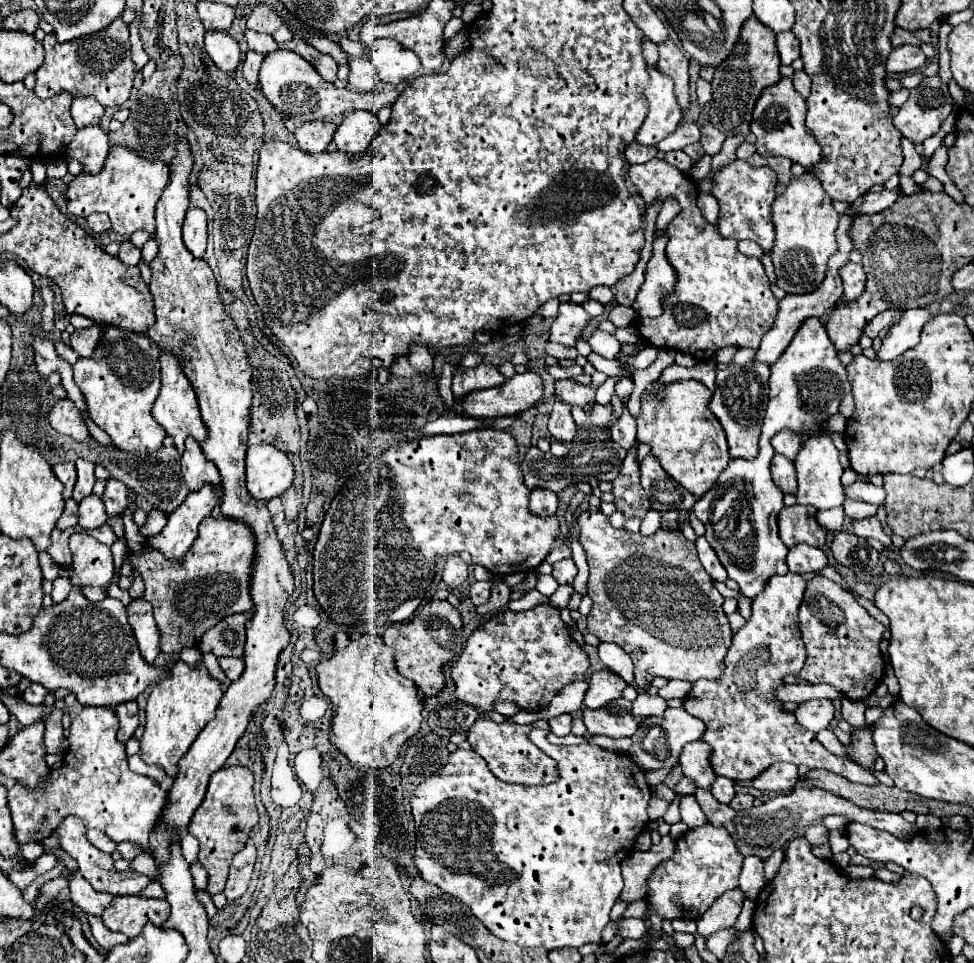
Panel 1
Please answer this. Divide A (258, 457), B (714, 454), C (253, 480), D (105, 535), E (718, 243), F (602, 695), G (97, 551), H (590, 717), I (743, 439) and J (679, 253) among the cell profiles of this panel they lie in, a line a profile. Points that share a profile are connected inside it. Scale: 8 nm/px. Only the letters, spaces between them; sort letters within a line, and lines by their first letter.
A C
B
D
E J
F
G
H
I

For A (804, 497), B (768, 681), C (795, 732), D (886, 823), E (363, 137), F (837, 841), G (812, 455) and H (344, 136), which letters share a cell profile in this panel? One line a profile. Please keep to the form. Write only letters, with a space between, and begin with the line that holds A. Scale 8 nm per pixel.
A G
B C
D
E H
F

